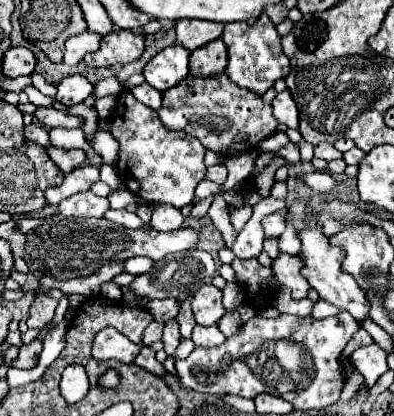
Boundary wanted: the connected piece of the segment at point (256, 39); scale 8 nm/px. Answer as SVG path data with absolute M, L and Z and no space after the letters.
M259 16L259 20L249 26L249 24L227 24L223 30L223 42L227 46L227 68L225 72L229 74L229 78L247 90L253 90L255 94L265 94L275 80L285 78L289 74L289 60L281 50L281 36L277 34L275 26L271 24L271 20L267 20L267 16Z

